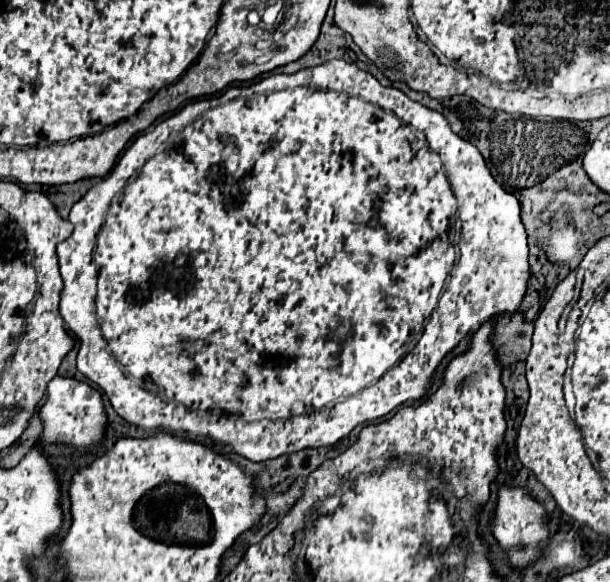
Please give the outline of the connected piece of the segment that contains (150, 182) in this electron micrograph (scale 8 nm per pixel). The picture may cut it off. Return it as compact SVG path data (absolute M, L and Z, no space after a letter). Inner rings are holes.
M330 60L314 68L304 68L290 76L272 74L248 88L228 88L222 96L204 98L204 100L186 104L180 112L160 122L152 132L140 134L130 144L130 148L122 154L118 164L114 164L114 168L102 178L102 182L92 186L84 194L84 198L80 198L80 202L72 206L68 220L74 224L74 232L70 238L58 244L58 264L60 264L60 276L64 280L60 314L64 324L76 334L80 342L78 370L108 396L116 414L122 416L126 422L146 430L168 430L168 432L184 432L188 436L210 436L218 448L232 448L236 454L254 462L272 460L282 454L300 452L304 448L334 446L338 440L348 436L358 424L378 420L402 404L420 400L432 386L434 372L440 366L442 358L448 352L452 352L472 328L492 318L498 318L500 314L514 314L520 308L520 302L526 296L528 278L530 278L528 240L526 240L528 236L520 220L520 204L512 194L508 194L498 186L478 148L462 140L458 134L454 134L448 120L440 112L410 100L404 92L396 88L384 88L372 74L360 70L354 64L346 64L344 60ZM150 244L154 254L154 266L152 266L152 260L146 262ZM156 268L160 268L160 284L156 284Z

